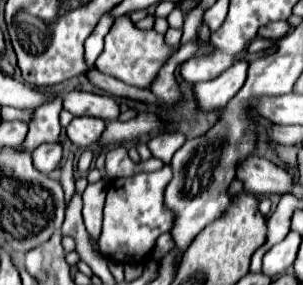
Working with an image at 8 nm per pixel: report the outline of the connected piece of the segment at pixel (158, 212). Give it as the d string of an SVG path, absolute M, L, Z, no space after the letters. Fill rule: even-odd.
M165 165L153 173L139 173L133 177L113 179L107 189L107 201L103 209L103 231L99 239L99 249L105 257L119 263L139 263L151 253L155 241L161 233L169 231L173 225L173 213L165 207L163 191L171 181L171 167Z

